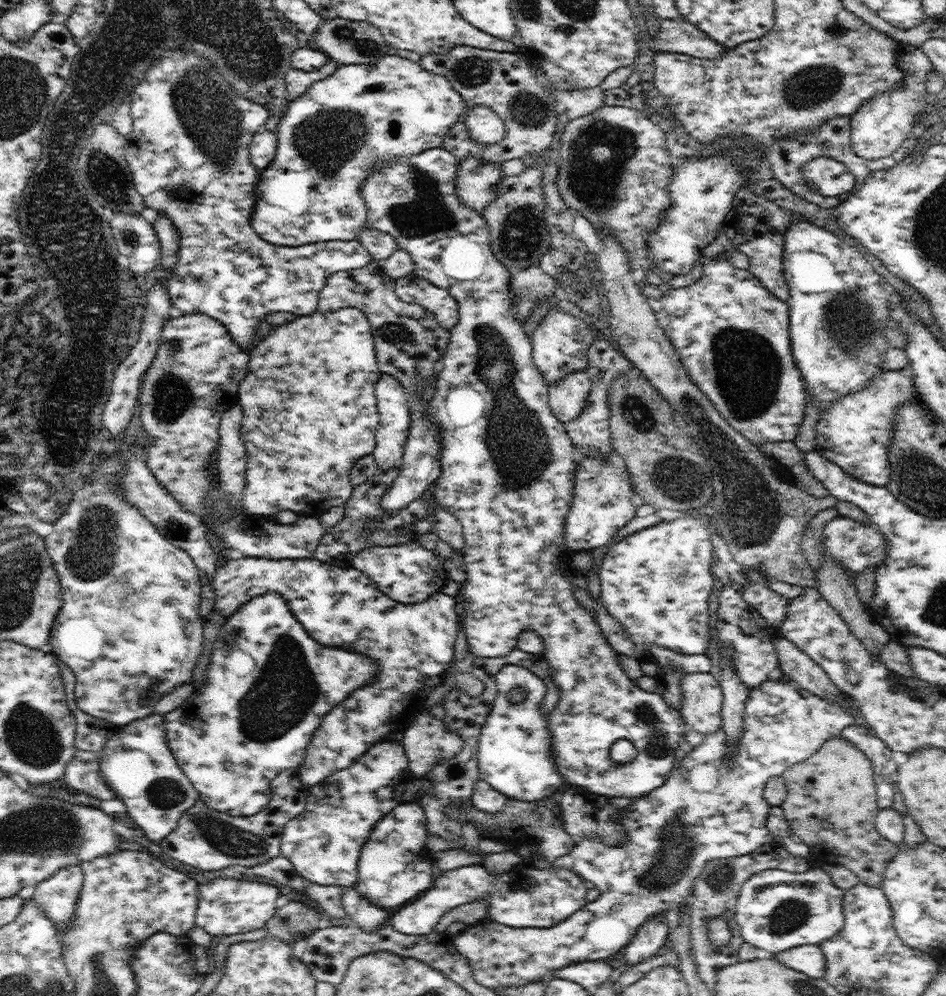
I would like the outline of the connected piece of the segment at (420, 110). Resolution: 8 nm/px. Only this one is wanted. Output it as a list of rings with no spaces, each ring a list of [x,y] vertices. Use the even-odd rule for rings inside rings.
[[[385,55],[375,63],[370,64],[340,64],[337,69],[326,78],[318,80],[305,90],[302,96],[296,99],[290,99],[286,114],[278,124],[277,150],[274,159],[267,168],[262,168],[258,176],[256,205],[252,213],[252,228],[254,232],[261,236],[262,240],[269,244],[280,245],[282,247],[298,247],[304,244],[315,244],[326,241],[354,241],[360,240],[362,231],[366,227],[368,208],[362,198],[362,183],[371,176],[371,172],[379,166],[385,166],[390,161],[396,161],[398,157],[420,154],[420,152],[430,148],[442,147],[444,138],[449,133],[449,129],[459,120],[460,116],[465,116],[466,127],[470,137],[483,146],[497,144],[505,135],[506,128],[503,121],[487,107],[475,107],[468,109],[465,106],[464,98],[450,84],[446,76],[428,72],[420,62],[413,62],[404,57],[394,55]]]

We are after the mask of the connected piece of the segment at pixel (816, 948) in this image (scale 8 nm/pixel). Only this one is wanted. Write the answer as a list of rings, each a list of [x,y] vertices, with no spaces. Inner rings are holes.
[[[807,944],[776,953],[776,960],[788,968],[807,974],[815,979],[824,978],[826,958],[819,945]]]

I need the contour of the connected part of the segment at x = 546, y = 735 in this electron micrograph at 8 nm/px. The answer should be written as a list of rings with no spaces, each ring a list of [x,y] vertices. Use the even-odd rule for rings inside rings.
[[[516,664],[503,666],[496,674],[495,681],[496,700],[478,740],[480,779],[512,799],[537,801],[552,797],[562,786],[564,778],[560,776],[552,758],[554,752],[550,744],[550,731],[547,730],[547,716],[540,712],[540,701],[548,688],[534,672]],[[514,688],[524,688],[526,699],[518,703],[510,701],[510,692]]]

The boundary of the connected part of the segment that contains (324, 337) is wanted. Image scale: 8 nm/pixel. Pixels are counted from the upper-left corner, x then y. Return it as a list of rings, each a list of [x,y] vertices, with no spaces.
[[[340,308],[328,314],[312,312],[310,316],[296,316],[296,320],[271,326],[265,329],[265,339],[248,350],[249,364],[246,378],[238,389],[238,404],[242,407],[242,426],[240,435],[244,441],[244,448],[248,453],[246,460],[246,488],[242,494],[242,503],[250,516],[264,515],[274,516],[280,510],[292,510],[298,515],[319,516],[335,506],[342,506],[352,495],[353,486],[350,482],[350,469],[356,461],[364,456],[373,454],[376,446],[376,430],[379,424],[379,412],[375,386],[381,376],[381,370],[377,364],[377,352],[375,349],[371,324],[366,314],[358,308]]]

